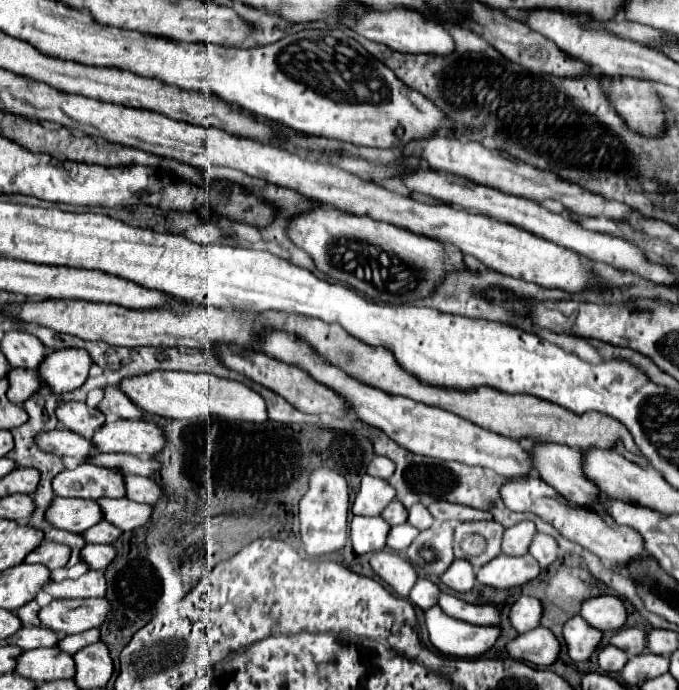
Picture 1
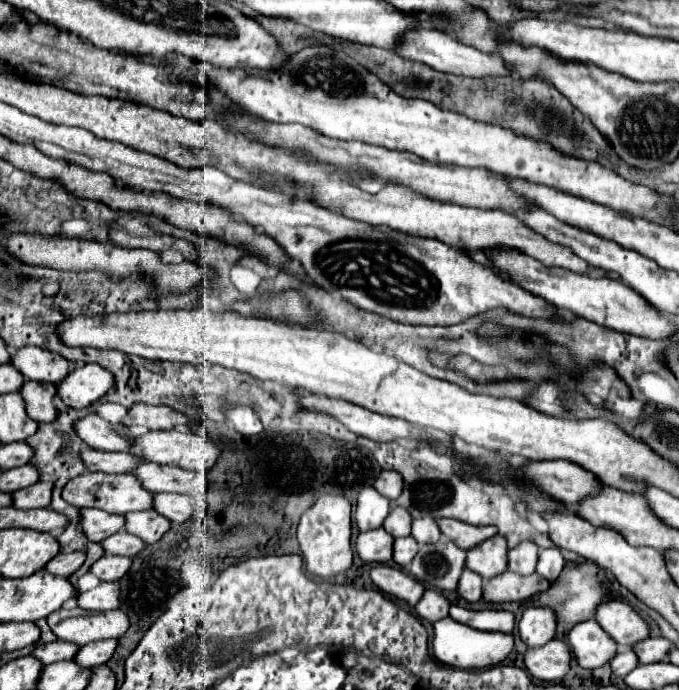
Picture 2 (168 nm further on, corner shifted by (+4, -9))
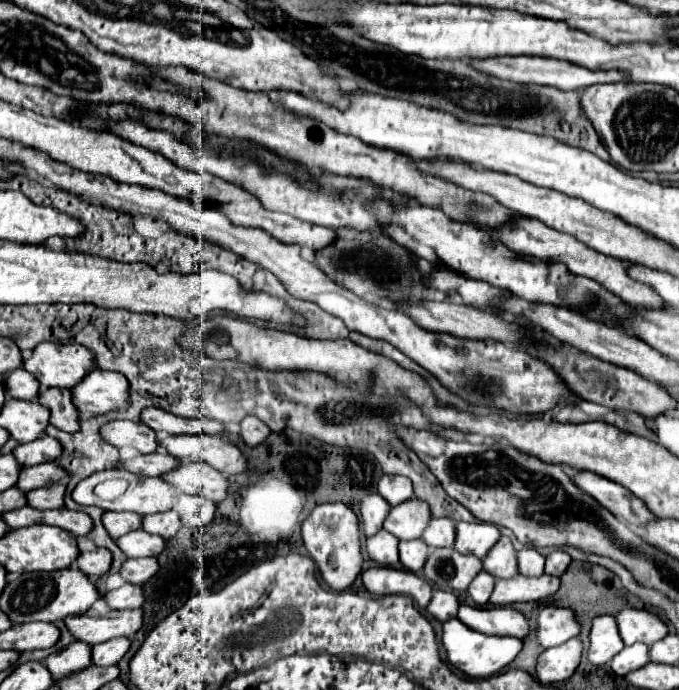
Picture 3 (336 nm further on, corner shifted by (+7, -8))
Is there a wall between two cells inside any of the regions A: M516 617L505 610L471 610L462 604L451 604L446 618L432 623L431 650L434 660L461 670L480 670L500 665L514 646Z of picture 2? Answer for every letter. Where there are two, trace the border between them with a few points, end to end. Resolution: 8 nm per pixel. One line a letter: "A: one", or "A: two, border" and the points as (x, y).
A: two, border (448, 616), (476, 629), (512, 633)

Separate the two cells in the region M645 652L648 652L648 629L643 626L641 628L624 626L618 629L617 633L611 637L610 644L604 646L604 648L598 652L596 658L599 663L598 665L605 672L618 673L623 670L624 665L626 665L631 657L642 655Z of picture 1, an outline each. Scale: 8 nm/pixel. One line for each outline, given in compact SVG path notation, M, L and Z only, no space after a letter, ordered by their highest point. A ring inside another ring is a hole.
M622 627L611 637L610 645L615 645L629 654L629 658L648 652L648 629Z
M608 644L598 652L596 656L598 665L605 671L618 673L623 670L624 665L629 661L629 654L615 645Z

